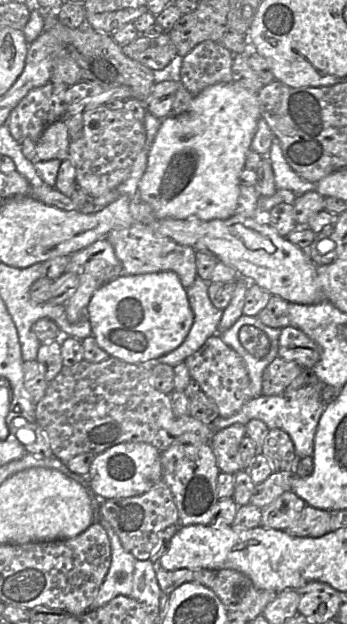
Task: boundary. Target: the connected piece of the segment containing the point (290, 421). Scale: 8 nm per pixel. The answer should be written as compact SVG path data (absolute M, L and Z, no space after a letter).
M318 379L308 382L294 393L259 396L248 400L238 412L230 417L219 417L212 423L215 431L219 431L235 423L246 425L252 419L262 420L270 429L278 428L285 431L292 439L299 459L312 457L314 453L314 437L318 423L325 409L322 400L322 388L325 384Z

